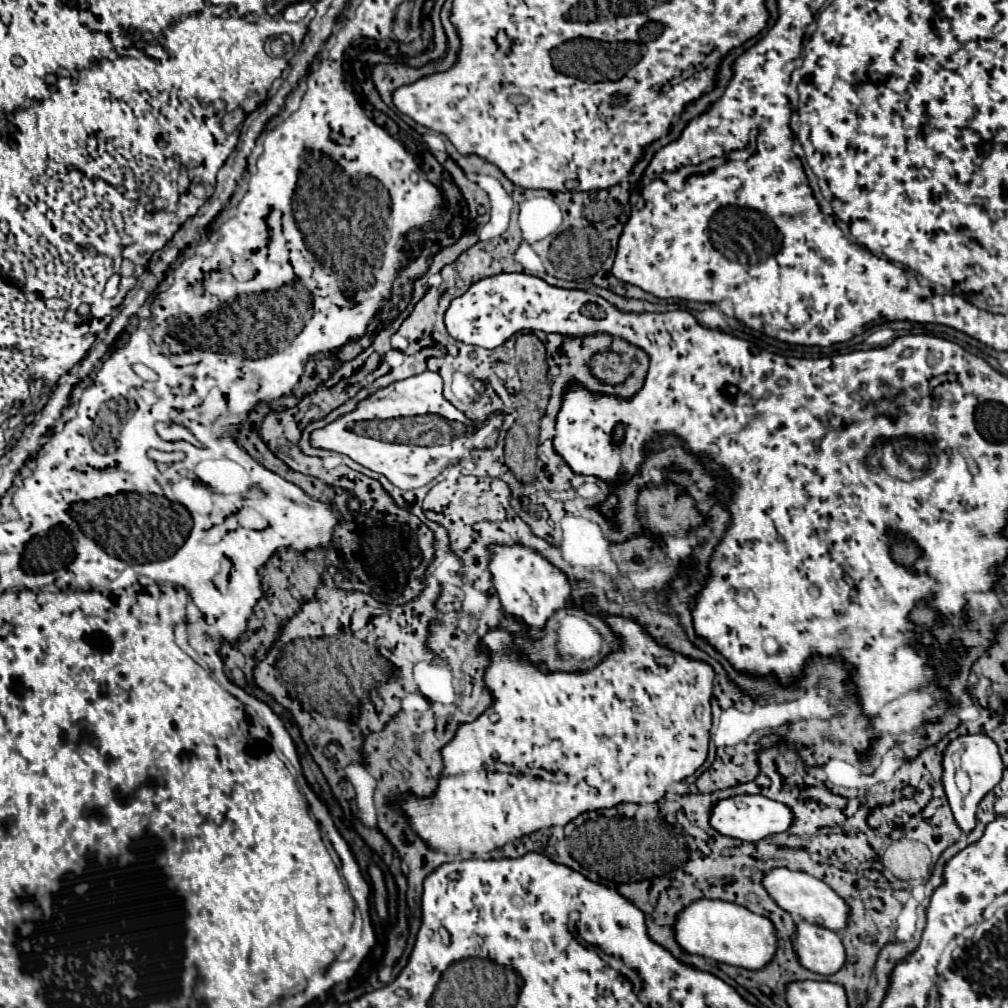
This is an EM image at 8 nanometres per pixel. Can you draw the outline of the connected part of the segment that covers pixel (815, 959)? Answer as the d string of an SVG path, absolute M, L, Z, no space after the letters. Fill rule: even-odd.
M806 920L798 922L794 950L808 970L830 976L836 974L846 964L846 950L842 938L818 924L810 924Z

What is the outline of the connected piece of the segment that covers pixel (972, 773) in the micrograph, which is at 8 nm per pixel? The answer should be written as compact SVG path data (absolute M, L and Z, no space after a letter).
M984 734L960 736L944 752L944 790L954 812L956 824L962 832L972 832L976 828L976 810L980 800L1002 780L1002 758L998 746L992 738Z

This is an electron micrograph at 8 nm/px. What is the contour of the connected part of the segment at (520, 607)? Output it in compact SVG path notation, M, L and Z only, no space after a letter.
M522 544L516 546L492 546L492 560L490 560L490 572L494 588L498 590L498 596L502 600L502 608L524 620L528 624L526 634L530 638L540 638L542 628L550 614L558 610L560 606L570 606L570 584L562 572L558 572L556 566L552 566L548 560L544 560L536 550L530 550Z

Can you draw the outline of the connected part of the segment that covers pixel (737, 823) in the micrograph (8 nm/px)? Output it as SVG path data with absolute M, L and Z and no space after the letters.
M736 796L736 798L728 798L722 800L714 806L712 816L710 816L710 824L724 836L730 838L738 838L744 842L758 842L766 836L772 834L780 834L786 832L794 822L794 812L790 806L770 800L766 796Z

